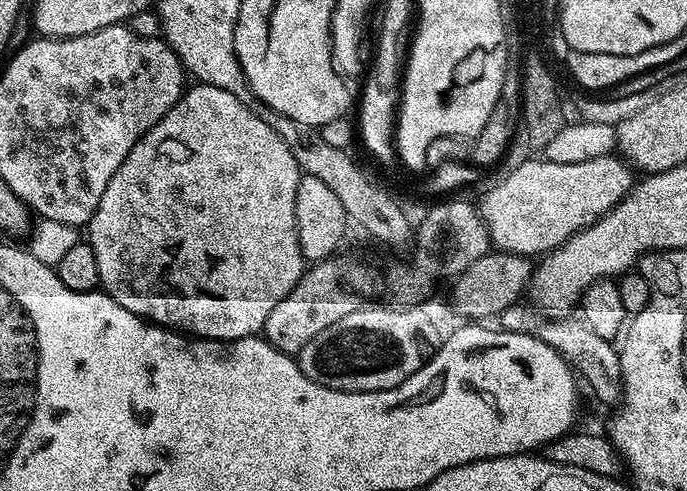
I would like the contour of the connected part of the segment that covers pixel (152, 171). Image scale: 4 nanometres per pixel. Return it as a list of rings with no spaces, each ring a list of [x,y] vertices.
[[[199,82],[193,85],[154,127],[137,140],[128,157],[120,163],[120,169],[110,178],[96,212],[86,225],[86,240],[98,261],[99,287],[114,298],[118,306],[126,306],[130,314],[192,338],[241,340],[244,336],[257,335],[263,329],[266,318],[270,318],[270,310],[294,290],[305,270],[306,261],[300,253],[296,229],[296,187],[302,173],[290,146],[286,146],[284,139],[265,122],[263,115],[255,116],[245,101],[218,86]]]

